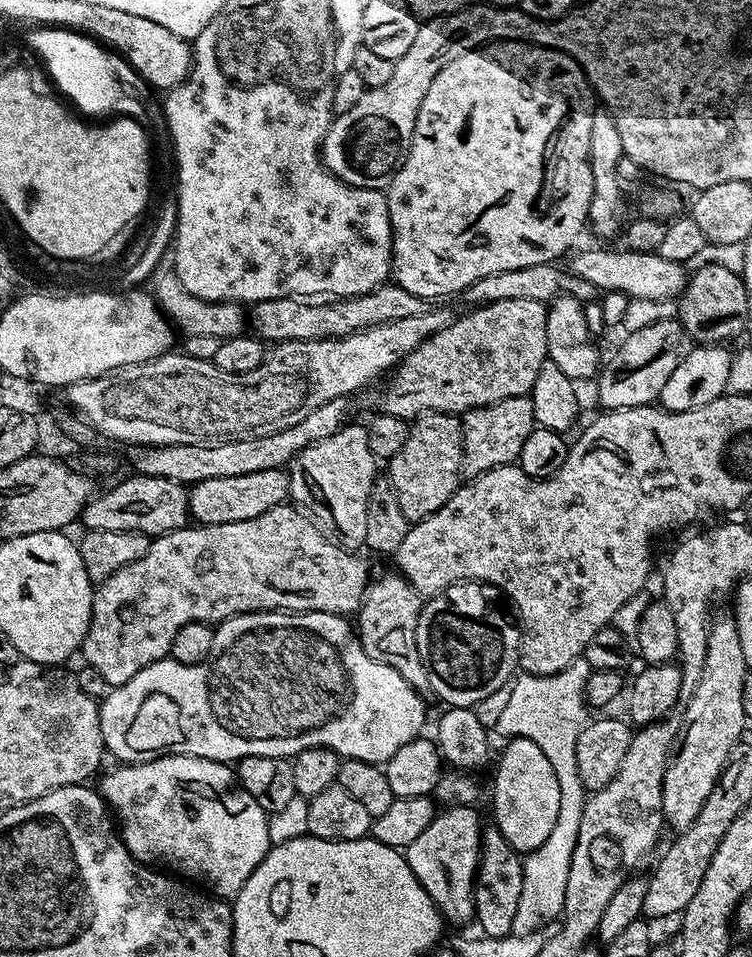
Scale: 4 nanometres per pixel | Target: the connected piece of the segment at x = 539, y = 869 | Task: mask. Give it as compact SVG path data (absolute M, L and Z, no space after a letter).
M581 658L558 674L517 675L512 680L511 699L494 729L495 735L504 736L503 738L521 736L533 740L542 754L550 758L550 766L554 766L554 774L558 774L560 791L558 819L554 822L554 830L550 830L546 842L542 842L538 850L523 857L524 881L511 935L530 934L539 926L555 921L564 910L566 878L570 878L570 860L574 858L574 846L578 842L578 830L582 830L582 816L589 797L582 778L579 777L575 746L580 732L590 721L590 705L584 698L584 687L592 672L593 668Z

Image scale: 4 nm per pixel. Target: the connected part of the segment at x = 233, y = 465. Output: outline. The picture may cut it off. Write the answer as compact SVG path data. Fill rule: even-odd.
M339 396L318 406L318 410L306 414L302 422L258 438L221 444L134 444L123 449L124 456L133 473L166 478L185 486L206 482L206 478L234 478L237 474L255 474L257 470L284 468L291 465L292 459L302 450L306 450L306 446L322 442L322 438L330 438L330 434L349 423L352 402L347 396Z

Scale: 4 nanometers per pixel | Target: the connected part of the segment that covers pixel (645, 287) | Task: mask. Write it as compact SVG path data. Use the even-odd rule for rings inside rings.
M588 248L585 252L578 253L576 257L574 257L575 255L571 257L573 260L570 270L578 278L586 278L588 282L592 282L601 293L621 292L634 300L676 300L688 284L689 273L686 271L685 265L670 262L670 258L662 258L659 252L619 251L611 252L608 248Z

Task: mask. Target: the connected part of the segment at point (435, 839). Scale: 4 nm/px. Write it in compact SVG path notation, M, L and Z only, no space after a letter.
M472 806L445 807L406 849L406 859L410 870L414 870L414 878L418 878L426 894L430 894L440 909L441 917L456 924L464 924L468 919L471 921L476 914L475 888L482 837L480 816L476 810Z

